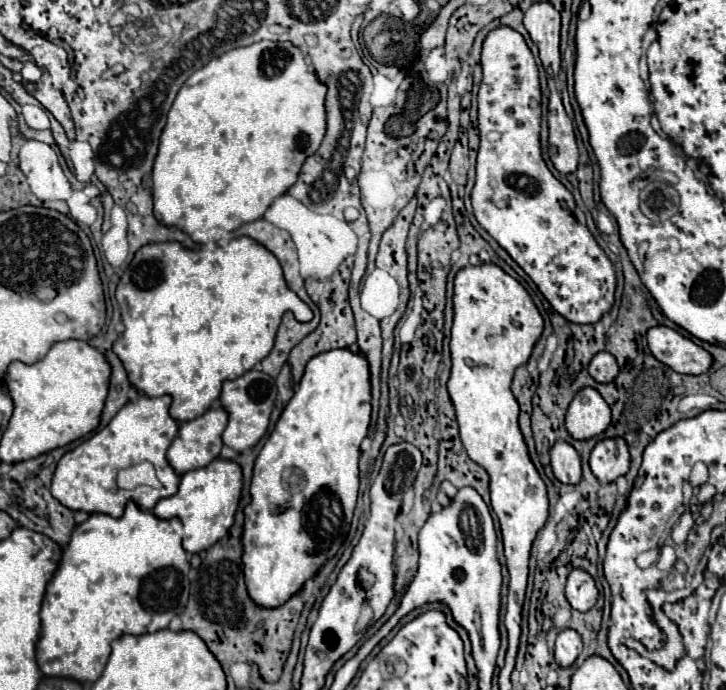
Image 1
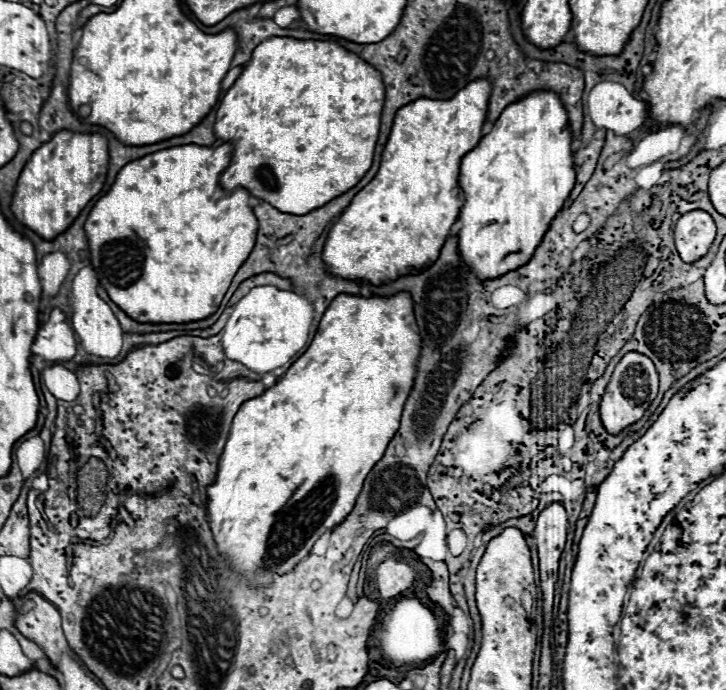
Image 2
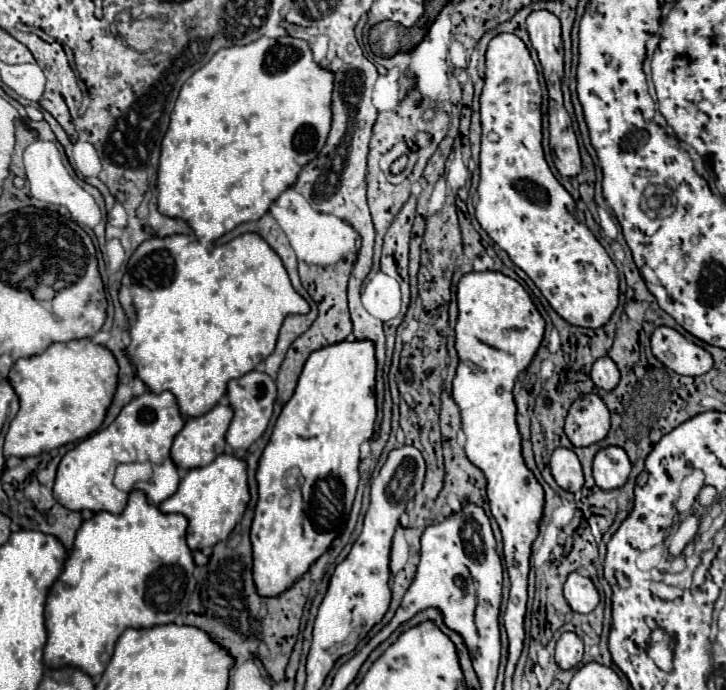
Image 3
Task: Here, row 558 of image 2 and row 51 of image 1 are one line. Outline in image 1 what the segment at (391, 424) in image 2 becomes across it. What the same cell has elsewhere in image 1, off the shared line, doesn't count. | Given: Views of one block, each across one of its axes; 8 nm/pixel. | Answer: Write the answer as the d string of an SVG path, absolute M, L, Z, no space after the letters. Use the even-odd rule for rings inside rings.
M256 42L250 44L246 48L234 48L230 52L220 54L218 58L210 60L204 68L196 70L180 88L168 118L166 118L166 126L160 134L158 140L158 154L154 158L154 166L152 166L152 200L154 200L154 216L162 226L168 228L178 228L182 232L186 232L194 242L198 244L206 244L206 242L214 242L220 240L222 236L226 236L228 232L240 228L246 222L254 222L258 218L264 216L266 208L274 202L274 198L282 196L288 192L288 188L298 180L300 168L304 164L304 160L308 156L312 156L326 132L326 110L324 110L324 96L326 96L326 86L316 78L316 74L312 74L308 70L308 64L304 60L304 54L300 48L292 46L290 42Z

